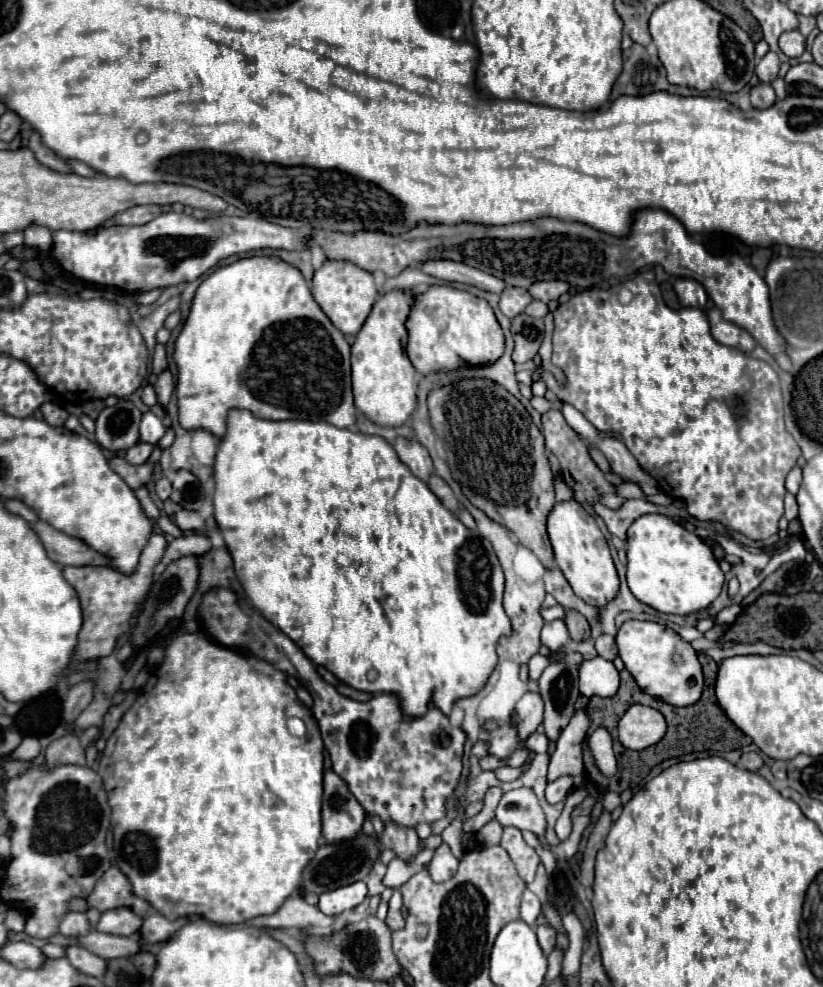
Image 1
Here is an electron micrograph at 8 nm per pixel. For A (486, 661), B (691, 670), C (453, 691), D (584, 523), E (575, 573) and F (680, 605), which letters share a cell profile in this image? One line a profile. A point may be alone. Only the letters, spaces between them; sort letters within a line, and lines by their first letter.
A C
B
D E
F

